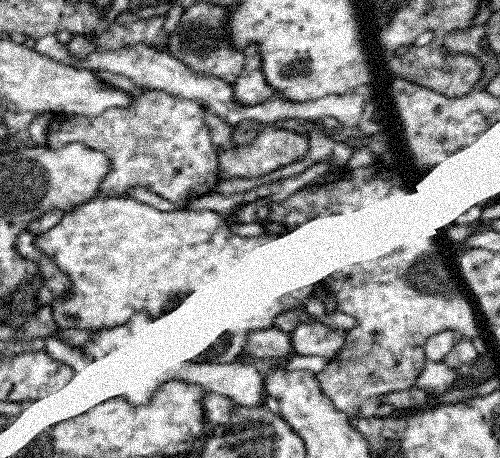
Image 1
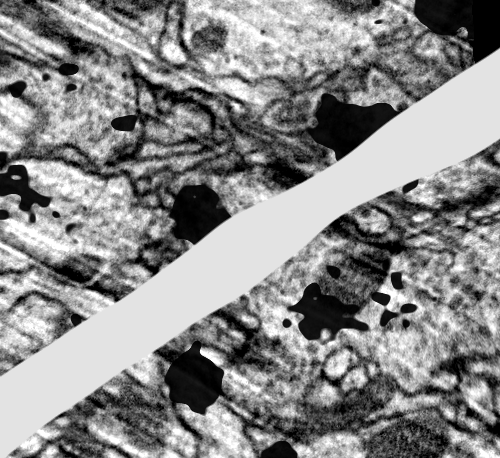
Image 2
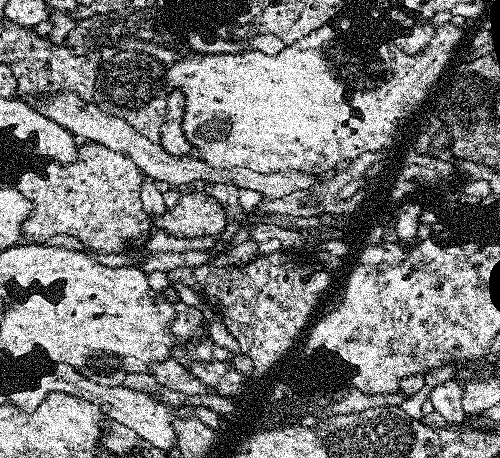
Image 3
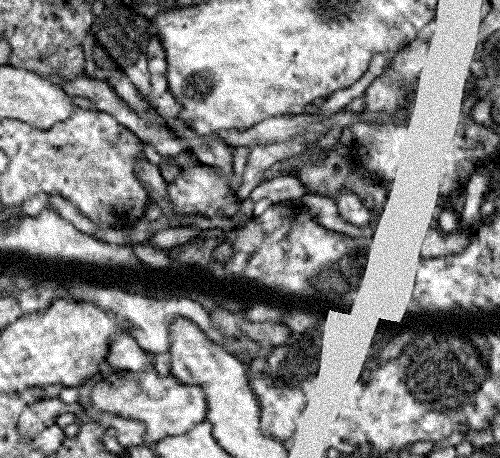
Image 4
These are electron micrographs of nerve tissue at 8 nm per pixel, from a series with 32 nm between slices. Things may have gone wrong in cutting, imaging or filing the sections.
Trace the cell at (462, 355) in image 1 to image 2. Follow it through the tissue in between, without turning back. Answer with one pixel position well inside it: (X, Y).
(357, 379)

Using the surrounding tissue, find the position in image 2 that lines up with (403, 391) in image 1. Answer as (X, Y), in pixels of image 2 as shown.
(298, 406)

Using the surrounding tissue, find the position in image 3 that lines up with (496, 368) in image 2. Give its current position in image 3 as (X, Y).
(464, 372)

